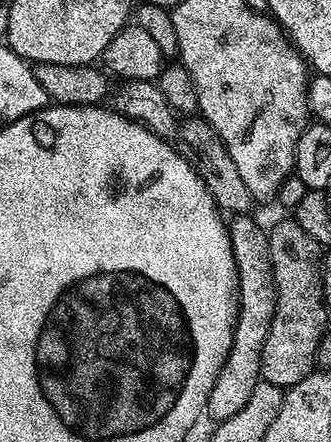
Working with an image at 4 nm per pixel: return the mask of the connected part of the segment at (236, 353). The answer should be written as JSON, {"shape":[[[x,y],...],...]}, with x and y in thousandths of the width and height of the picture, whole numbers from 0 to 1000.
{"shape":[[[755,482],[713,484],[686,514],[686,532],[704,561],[710,622],[722,636],[722,697],[710,715],[710,749],[692,805],[644,869],[644,887],[631,887],[625,907],[622,943],[637,943],[650,959],[692,950],[692,941],[719,932],[740,916],[740,905],[752,905],[764,869],[789,862],[789,805],[801,787],[801,760],[813,760],[813,733],[825,733],[831,636],[813,588],[810,523],[792,520],[758,491]]]}

